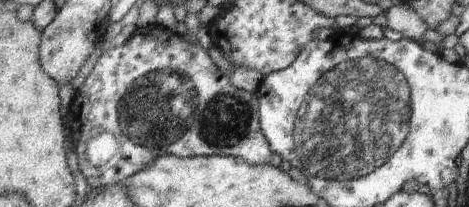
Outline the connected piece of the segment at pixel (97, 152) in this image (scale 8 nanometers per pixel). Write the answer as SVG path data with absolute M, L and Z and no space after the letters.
M156 23L143 28L136 28L132 35L122 45L109 49L99 55L96 65L90 75L84 80L82 87L76 91L80 105L78 113L69 113L69 131L73 149L77 153L78 169L92 188L104 188L113 183L122 183L123 180L148 168L162 156L178 156L179 158L191 158L194 156L240 156L250 165L268 164L269 156L273 153L268 140L261 132L259 124L259 105L257 96L247 91L235 88L227 76L222 74L218 66L213 62L206 51L198 46L188 43L175 31L163 28Z

